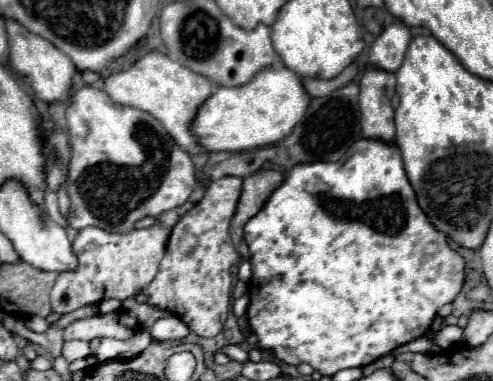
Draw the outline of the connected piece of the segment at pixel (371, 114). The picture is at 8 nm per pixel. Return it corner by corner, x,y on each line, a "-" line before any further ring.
367,67
361,77
359,107
361,107
361,131
363,137
395,141
393,107
395,75
377,67

